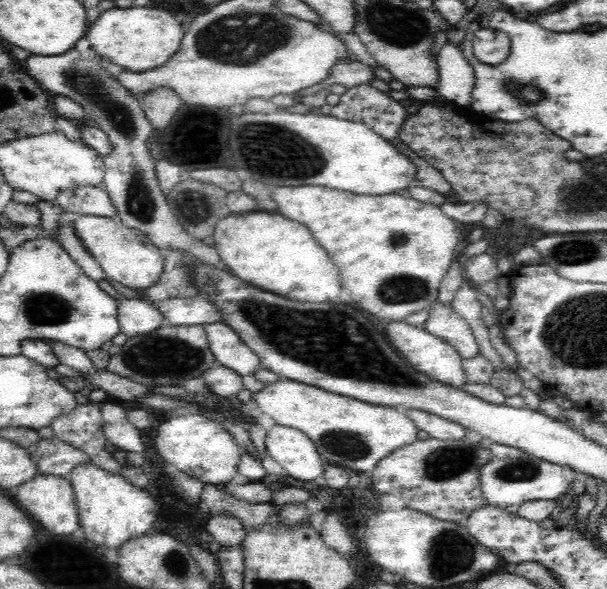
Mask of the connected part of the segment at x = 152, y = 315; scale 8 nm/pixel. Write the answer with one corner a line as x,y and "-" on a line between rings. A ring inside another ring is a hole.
107,279
97,282
99,287
117,302
117,320
120,330
127,338
149,334
161,326
165,317
159,313
157,306
143,299
127,299
115,291

